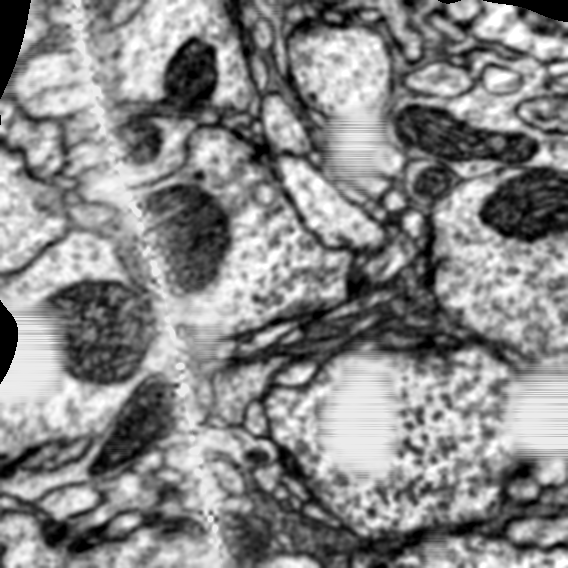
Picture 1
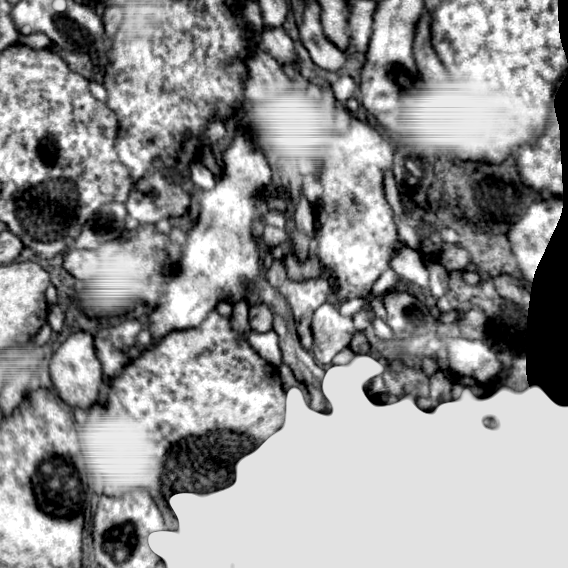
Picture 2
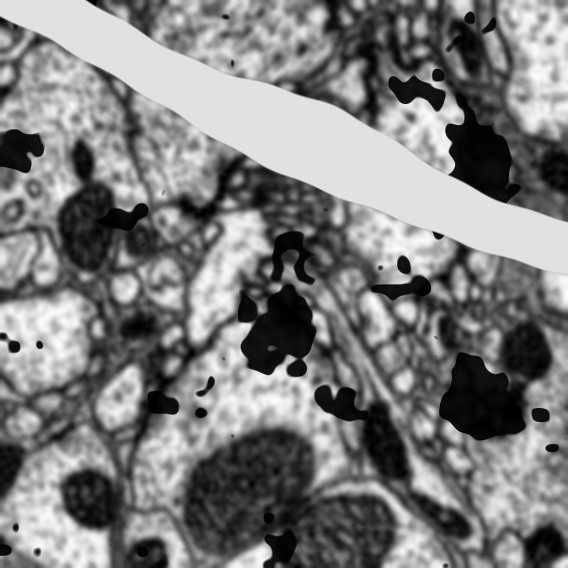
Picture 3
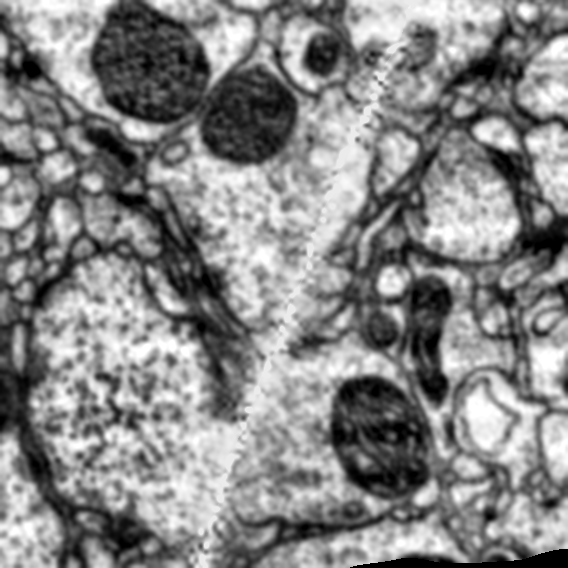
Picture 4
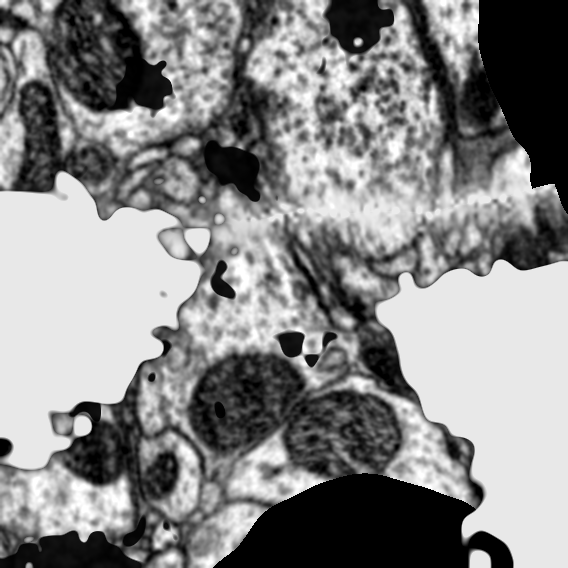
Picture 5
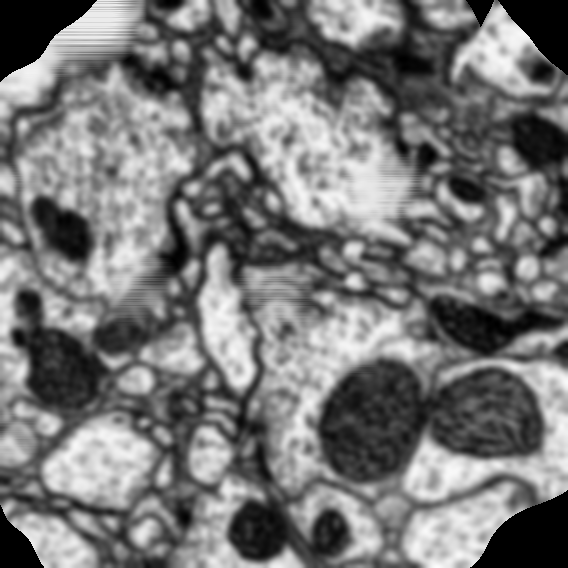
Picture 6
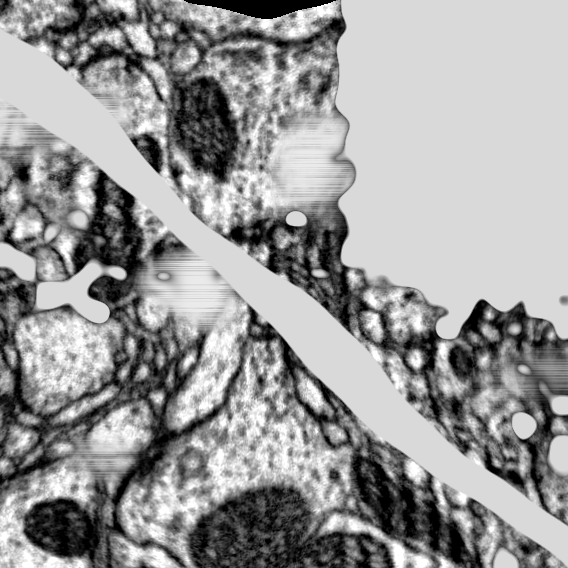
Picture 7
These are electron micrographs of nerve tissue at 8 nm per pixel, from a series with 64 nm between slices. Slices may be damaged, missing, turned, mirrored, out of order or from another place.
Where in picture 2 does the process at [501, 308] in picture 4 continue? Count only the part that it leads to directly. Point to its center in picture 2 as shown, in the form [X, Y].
[7, 248]

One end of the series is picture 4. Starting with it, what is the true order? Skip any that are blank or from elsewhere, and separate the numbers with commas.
4, 5, 1, 7, 6, 3, 2

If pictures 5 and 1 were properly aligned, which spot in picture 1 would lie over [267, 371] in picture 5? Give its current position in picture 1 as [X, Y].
[199, 269]

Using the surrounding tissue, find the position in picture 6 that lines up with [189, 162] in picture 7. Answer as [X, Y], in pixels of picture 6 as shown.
[71, 275]

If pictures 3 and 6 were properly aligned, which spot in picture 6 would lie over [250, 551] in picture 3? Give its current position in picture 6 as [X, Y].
[417, 456]

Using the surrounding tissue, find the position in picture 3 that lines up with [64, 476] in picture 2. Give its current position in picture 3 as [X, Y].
[95, 486]

